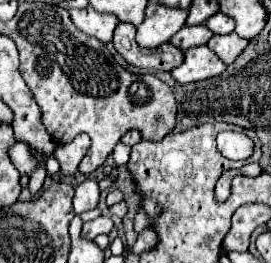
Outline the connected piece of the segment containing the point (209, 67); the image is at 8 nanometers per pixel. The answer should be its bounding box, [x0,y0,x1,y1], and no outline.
[172,45,226,83]

